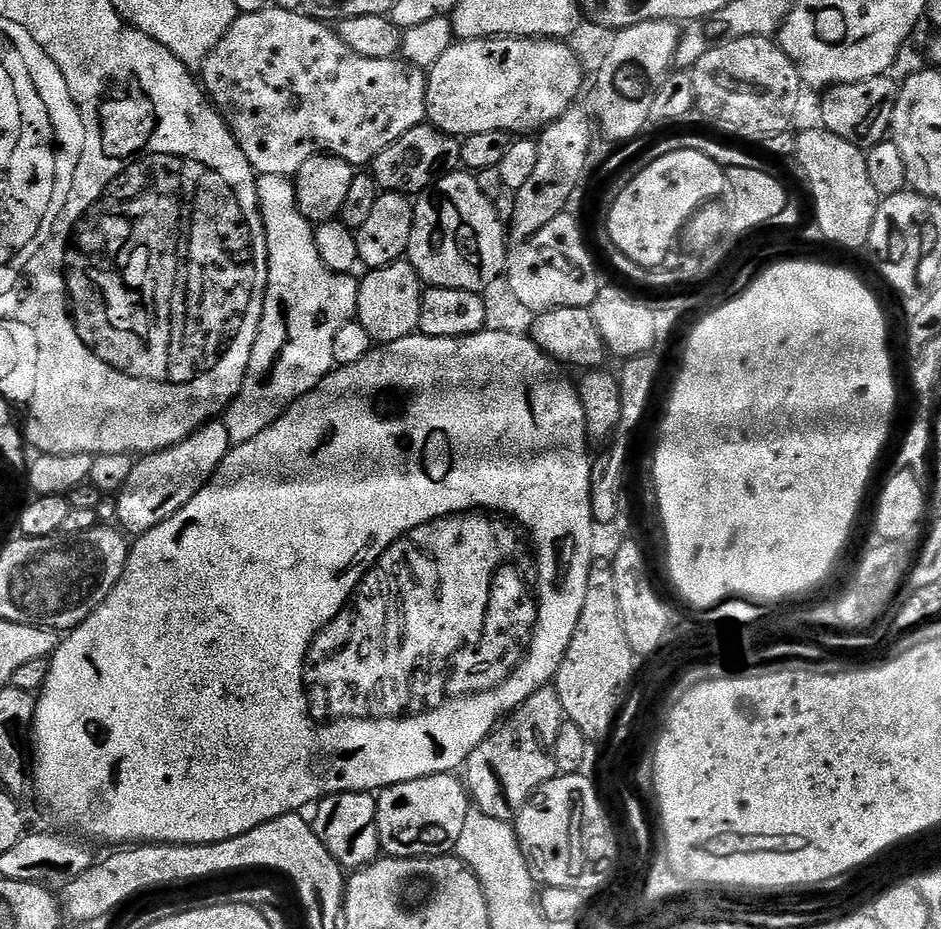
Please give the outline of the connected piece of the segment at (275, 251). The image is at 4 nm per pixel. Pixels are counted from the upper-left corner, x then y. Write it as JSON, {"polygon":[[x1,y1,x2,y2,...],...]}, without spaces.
{"polygon":[[260,176,257,179,258,202,260,203,261,216,264,219,262,225,262,239,269,243,269,282,263,285,265,294,265,308,262,310,262,322,257,334,257,341,253,344,253,354,250,356,249,368,246,370,245,380,242,382,240,393,233,398,232,403,228,405,223,413,222,419,226,430,230,434,233,445,245,444,250,442,250,438,254,438,257,434,262,434,262,430,266,430,266,426,270,426,288,407,297,400,299,396,304,396,310,390,314,390,314,386,318,386,318,382,322,378,326,378,328,373,334,367,334,338,338,334,338,330,342,330,342,326,346,326,346,322,350,322,356,315,356,307,358,306,358,290,360,289,360,280,355,275,347,272,331,272,326,266,326,262,322,262,322,258,318,255,318,246,314,246,314,234,316,229,311,220,305,218,300,212,300,207,296,201,296,185,287,176]]}

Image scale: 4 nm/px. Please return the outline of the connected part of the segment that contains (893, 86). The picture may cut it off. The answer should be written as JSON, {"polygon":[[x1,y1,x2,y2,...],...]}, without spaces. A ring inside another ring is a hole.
{"polygon":[[891,75,866,78,862,82,839,84,827,89,820,100,820,120,827,131,838,134,838,138,846,138,861,150,867,150,883,140,889,139,892,131,892,115,898,102,900,84,892,81]]}

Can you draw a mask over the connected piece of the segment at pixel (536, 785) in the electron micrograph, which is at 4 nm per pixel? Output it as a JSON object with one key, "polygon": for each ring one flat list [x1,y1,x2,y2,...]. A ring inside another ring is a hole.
{"polygon":[[552,686,536,689,526,702,515,705,514,712,476,747,462,772,471,803,478,811,509,822,515,821,526,801,557,775,554,742,558,742,558,730,566,722,564,707]]}

